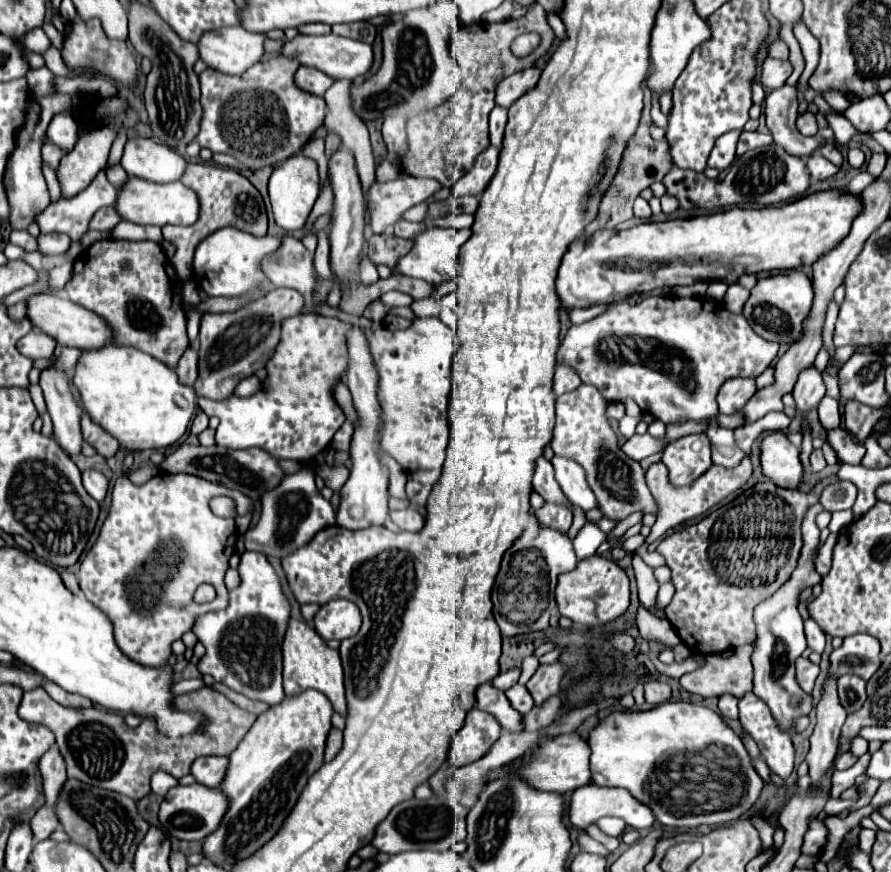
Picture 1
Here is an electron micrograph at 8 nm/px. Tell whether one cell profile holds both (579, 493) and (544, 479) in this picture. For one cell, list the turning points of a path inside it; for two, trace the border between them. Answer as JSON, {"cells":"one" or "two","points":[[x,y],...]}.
{"cells":"two","points":[[551,462],[554,467],[555,479],[557,480],[559,487],[561,487],[563,493],[565,494],[565,497],[567,497],[567,499],[574,506]]}

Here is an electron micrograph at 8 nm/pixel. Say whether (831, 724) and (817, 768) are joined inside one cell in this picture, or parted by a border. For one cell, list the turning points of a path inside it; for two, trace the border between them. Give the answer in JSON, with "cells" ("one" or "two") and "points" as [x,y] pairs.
{"cells":"one","points":[[817,754]]}

